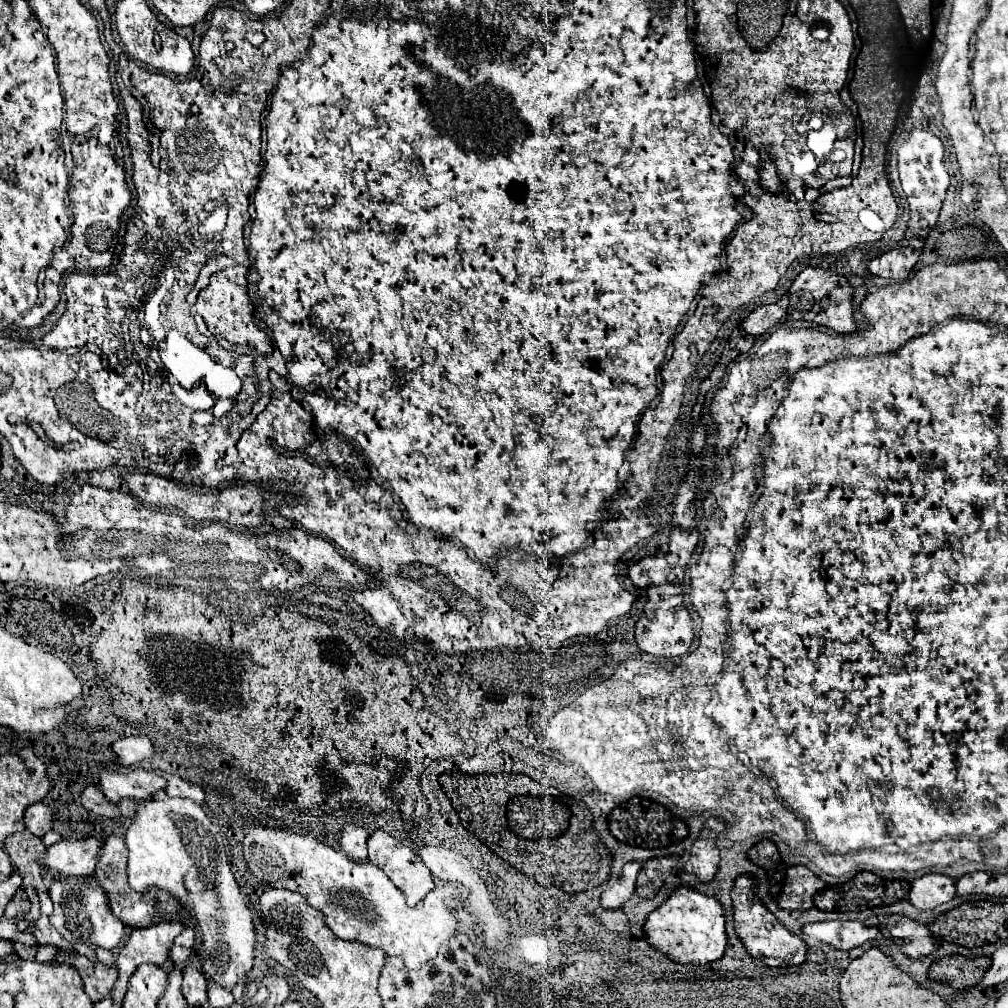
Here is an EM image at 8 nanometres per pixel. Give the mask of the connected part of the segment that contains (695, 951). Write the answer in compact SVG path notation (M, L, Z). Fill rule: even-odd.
M680 885L656 911L652 911L644 923L648 941L670 955L676 963L704 965L720 959L728 945L724 909L716 897L708 897L690 885Z

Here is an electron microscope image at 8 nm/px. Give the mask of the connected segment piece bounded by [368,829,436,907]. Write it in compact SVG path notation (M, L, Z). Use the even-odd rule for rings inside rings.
M378 829L370 835L368 839L368 861L380 869L386 871L386 875L390 877L390 881L406 895L406 901L410 903L410 907L414 907L416 903L420 903L434 887L434 875L432 871L422 863L422 859L408 847L404 845L402 841L394 839L392 835L388 835L386 831Z

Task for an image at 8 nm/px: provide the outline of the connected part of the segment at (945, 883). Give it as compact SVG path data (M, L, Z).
M928 873L912 883L910 903L918 909L934 909L956 897L956 881L948 875Z

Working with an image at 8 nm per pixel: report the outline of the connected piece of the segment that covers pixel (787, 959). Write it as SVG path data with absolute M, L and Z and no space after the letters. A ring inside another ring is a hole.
M740 875L732 889L732 905L734 905L734 921L736 921L736 935L746 945L748 953L758 957L770 967L786 967L786 965L800 965L806 961L808 945L786 929L768 909L766 905L754 895L754 881L748 875Z

